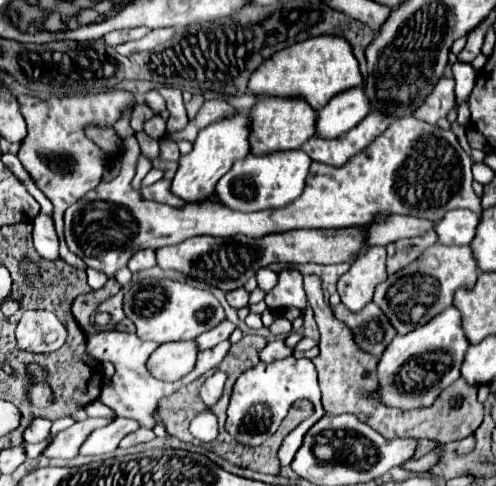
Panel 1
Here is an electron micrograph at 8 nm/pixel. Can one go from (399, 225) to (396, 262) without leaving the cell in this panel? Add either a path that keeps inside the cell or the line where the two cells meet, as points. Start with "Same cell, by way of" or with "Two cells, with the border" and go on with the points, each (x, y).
Two cells, with the border (387, 247), (392, 242), (421, 236), (434, 228)

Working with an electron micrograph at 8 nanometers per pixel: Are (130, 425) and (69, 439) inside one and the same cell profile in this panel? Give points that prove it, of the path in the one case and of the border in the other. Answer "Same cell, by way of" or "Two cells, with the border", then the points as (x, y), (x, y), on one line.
Two cells, with the border (79, 454), (80, 448), (88, 439), (88, 436), (94, 430), (111, 424), (115, 418)

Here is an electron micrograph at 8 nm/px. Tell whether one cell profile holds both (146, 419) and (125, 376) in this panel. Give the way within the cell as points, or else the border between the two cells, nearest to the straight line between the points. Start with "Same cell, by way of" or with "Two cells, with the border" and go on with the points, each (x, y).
Same cell, by way of (131, 398)

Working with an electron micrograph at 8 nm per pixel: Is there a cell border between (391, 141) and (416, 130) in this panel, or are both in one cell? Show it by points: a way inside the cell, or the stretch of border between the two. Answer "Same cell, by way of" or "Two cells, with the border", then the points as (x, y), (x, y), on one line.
Same cell, by way of (404, 136)

